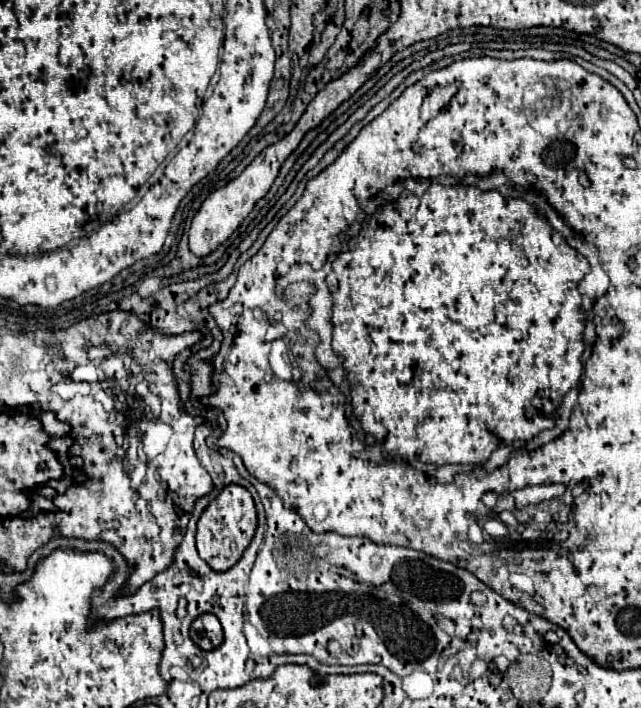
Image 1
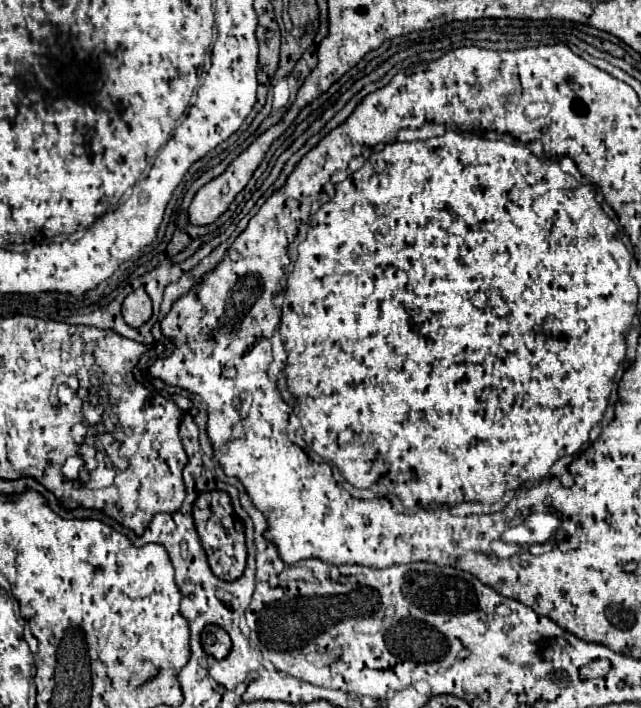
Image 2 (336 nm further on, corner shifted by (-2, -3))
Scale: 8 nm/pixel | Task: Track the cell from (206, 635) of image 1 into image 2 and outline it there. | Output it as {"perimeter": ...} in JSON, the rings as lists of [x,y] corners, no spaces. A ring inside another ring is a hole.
{"perimeter":[[[206,625],[200,639],[202,639],[204,651],[208,655],[212,655],[214,659],[224,659],[228,655],[230,647],[232,647],[232,641],[230,641],[228,633],[218,625]]]}

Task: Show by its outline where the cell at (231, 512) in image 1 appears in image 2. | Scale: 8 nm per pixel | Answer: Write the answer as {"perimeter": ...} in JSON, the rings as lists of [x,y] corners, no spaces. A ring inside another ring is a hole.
{"perimeter":[[[208,491],[200,495],[200,499],[196,499],[194,503],[194,523],[200,535],[202,547],[208,555],[212,573],[224,581],[238,579],[246,567],[246,539],[240,527],[240,519],[234,515],[230,495],[224,491]]]}

